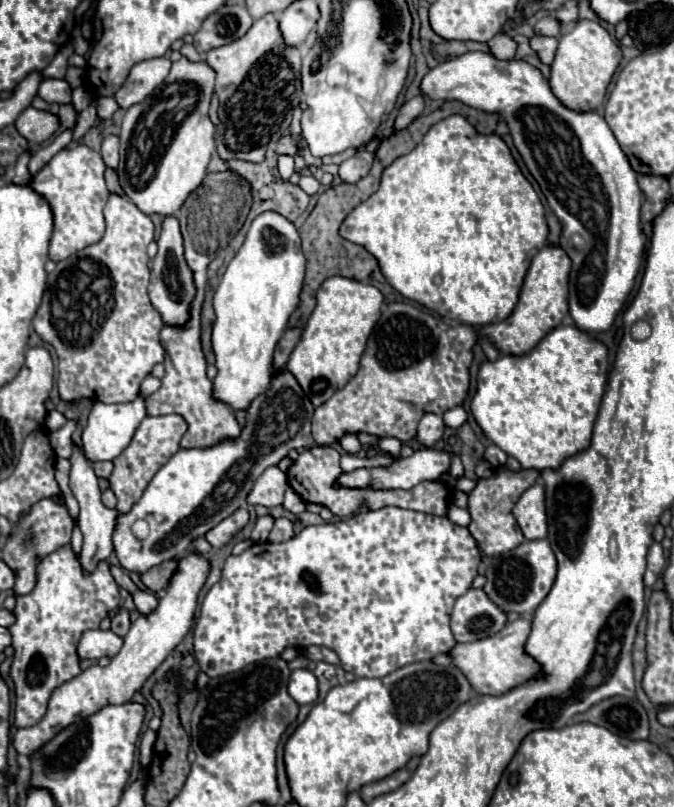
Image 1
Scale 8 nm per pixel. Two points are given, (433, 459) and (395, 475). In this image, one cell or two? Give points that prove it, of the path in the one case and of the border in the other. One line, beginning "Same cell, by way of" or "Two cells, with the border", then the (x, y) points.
Same cell, by way of (413, 474)

